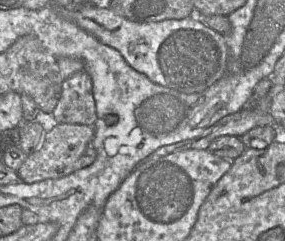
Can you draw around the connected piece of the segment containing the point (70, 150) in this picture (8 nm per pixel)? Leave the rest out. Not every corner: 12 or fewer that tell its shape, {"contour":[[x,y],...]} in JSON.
{"contour":[[56,124],[17,171],[35,183],[78,170],[93,126]]}

